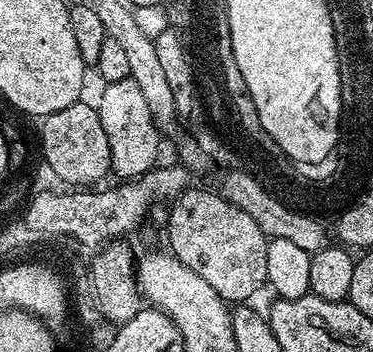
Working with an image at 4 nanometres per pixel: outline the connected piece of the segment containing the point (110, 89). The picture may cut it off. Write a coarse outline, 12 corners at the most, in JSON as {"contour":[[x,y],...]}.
{"contour":[[133,79],[104,84],[99,110],[111,171],[158,166],[157,123]]}

